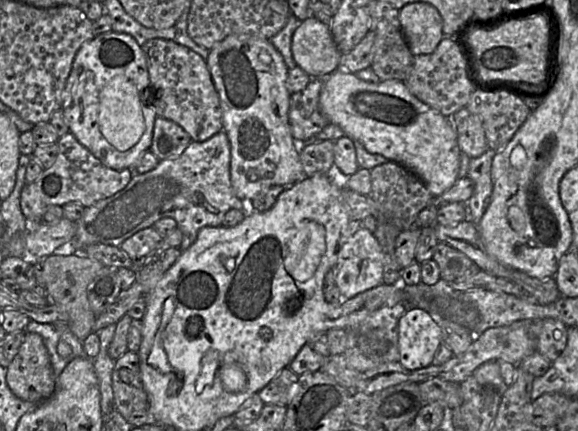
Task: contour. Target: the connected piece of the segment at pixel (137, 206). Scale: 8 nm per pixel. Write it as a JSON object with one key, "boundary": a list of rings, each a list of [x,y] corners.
{"boundary":[[[220,131],[206,141],[191,141],[177,158],[160,160],[157,166],[145,173],[135,172],[129,183],[114,195],[85,207],[82,216],[76,221],[76,233],[70,242],[56,249],[56,254],[74,254],[92,244],[106,244],[119,247],[123,241],[136,232],[151,227],[161,218],[170,217],[177,223],[183,234],[179,250],[182,252],[195,241],[198,231],[206,226],[220,226],[224,215],[230,209],[250,212],[248,203],[239,199],[230,179],[230,144],[224,131]]]}

